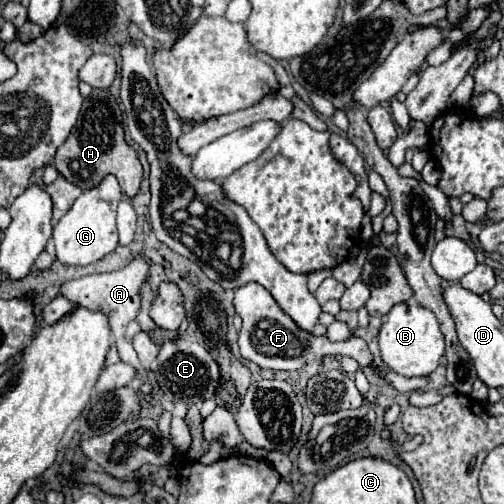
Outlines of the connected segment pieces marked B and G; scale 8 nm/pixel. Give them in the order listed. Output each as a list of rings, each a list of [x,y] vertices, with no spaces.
[[[409,300],[409,302],[401,302],[401,304],[395,304],[381,330],[379,330],[379,348],[381,348],[381,358],[383,362],[395,370],[397,374],[401,376],[429,376],[441,356],[445,354],[445,344],[443,344],[443,334],[439,330],[439,322],[435,318],[435,314],[427,308],[423,308],[421,304],[417,304],[415,300]]]
[[[105,176],[97,188],[83,192],[71,210],[53,226],[53,244],[57,252],[57,260],[61,264],[79,264],[87,266],[103,256],[111,254],[117,248],[117,228],[115,228],[115,214],[121,202],[121,188],[115,176]]]

